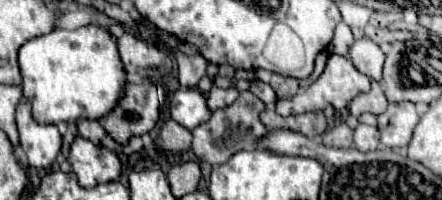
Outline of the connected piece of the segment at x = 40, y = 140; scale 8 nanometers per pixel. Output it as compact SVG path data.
M22 99L18 105L16 123L20 131L20 145L28 155L30 167L48 169L62 147L62 137L58 133L58 127L36 123L28 99Z

